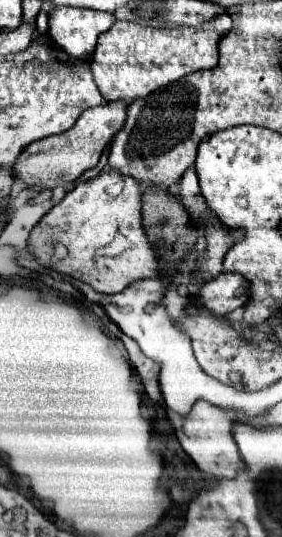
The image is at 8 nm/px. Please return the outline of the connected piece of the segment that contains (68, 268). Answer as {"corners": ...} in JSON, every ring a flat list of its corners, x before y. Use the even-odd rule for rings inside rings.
{"corners":[[114,169,102,171,86,183,78,183,40,219,28,237,28,251,40,265,80,279,98,293,112,295,134,281,156,277,158,259,142,229,140,197,140,183,136,179,124,177],[58,243,68,249,68,255,52,263,54,245]]}

